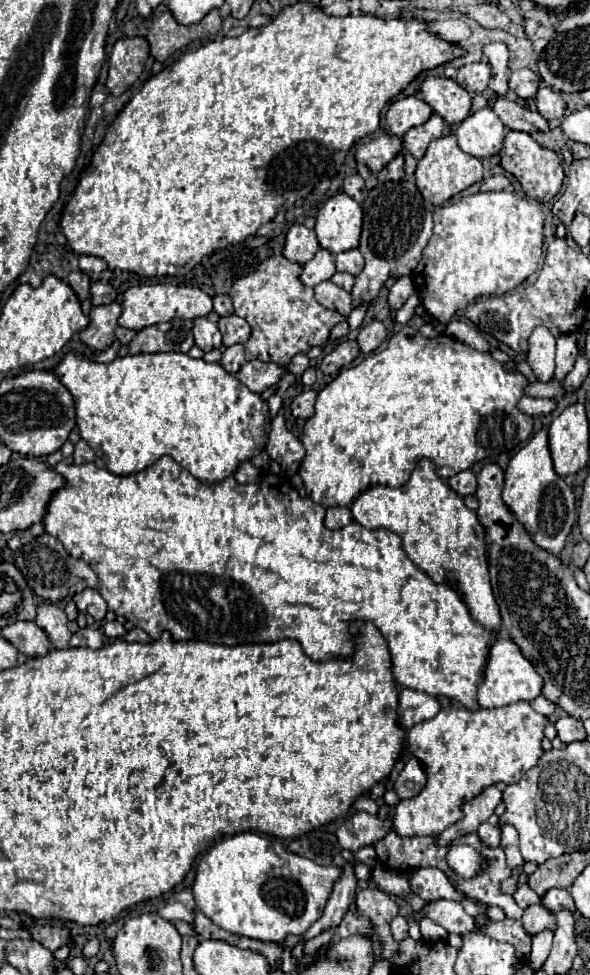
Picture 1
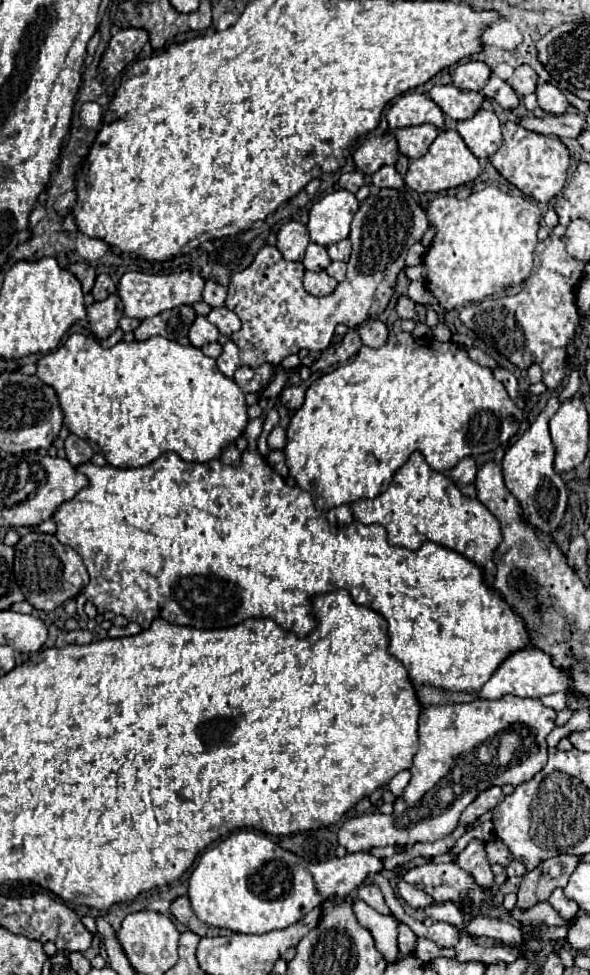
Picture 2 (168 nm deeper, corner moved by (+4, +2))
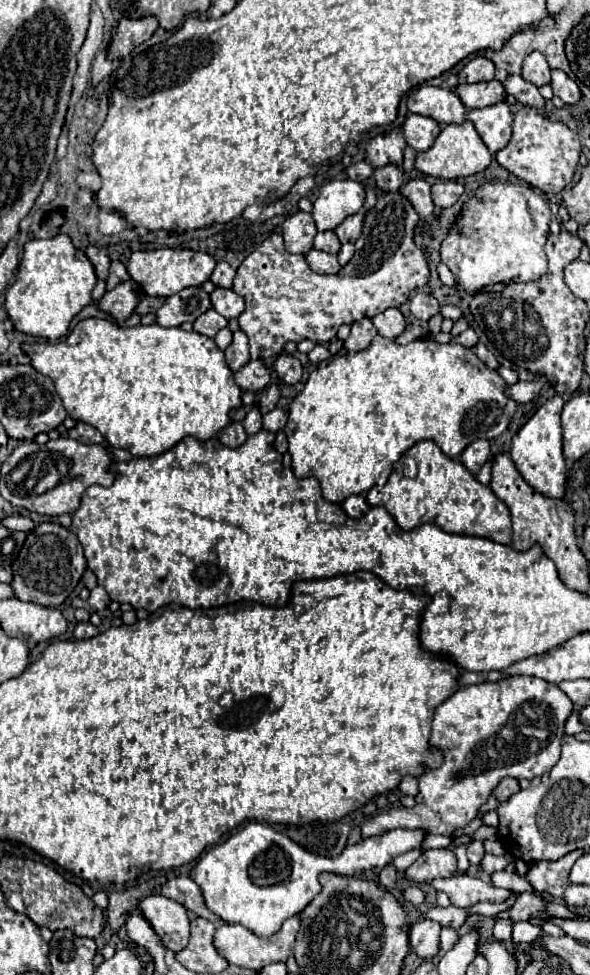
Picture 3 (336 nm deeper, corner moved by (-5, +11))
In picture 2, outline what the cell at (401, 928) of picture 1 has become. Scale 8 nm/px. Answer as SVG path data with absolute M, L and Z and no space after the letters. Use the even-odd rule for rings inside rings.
M399 923L397 931L399 931L399 953L401 955L411 955L413 949L415 949L417 935L407 925L403 925L403 923Z

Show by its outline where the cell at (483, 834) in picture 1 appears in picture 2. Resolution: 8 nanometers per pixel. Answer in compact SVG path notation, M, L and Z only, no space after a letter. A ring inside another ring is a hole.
M473 839L465 851L459 853L457 857L457 865L465 871L469 871L475 881L483 887L483 889L491 889L493 885L493 871L489 867L489 861L487 861L487 853L485 853L485 841L483 839Z

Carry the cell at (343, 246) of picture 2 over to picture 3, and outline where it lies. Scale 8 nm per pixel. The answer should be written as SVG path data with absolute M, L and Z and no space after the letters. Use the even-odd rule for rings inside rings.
M358 212L358 214L348 216L342 224L338 224L334 232L338 234L338 238L340 238L342 244L344 242L356 242L358 236L360 236L360 232L362 232L362 224L364 224L364 214Z

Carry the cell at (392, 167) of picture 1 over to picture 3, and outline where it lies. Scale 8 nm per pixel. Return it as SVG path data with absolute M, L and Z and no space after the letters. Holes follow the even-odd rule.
M388 164L384 168L376 168L374 170L374 182L376 182L376 188L378 190L384 190L384 192L398 192L404 178L402 178L402 172L398 170L398 166L394 164Z

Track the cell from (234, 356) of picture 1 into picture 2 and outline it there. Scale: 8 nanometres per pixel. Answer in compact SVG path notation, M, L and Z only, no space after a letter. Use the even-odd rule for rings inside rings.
M229 339L225 345L223 345L223 353L217 357L217 367L223 375L227 377L233 377L235 369L241 365L241 359L239 359L239 349L237 345Z

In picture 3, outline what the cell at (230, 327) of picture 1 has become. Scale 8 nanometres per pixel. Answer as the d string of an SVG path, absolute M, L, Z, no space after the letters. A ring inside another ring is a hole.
M216 286L214 292L210 294L212 298L212 308L222 314L224 318L238 318L244 312L244 298L238 296L234 290L230 288L220 288Z

